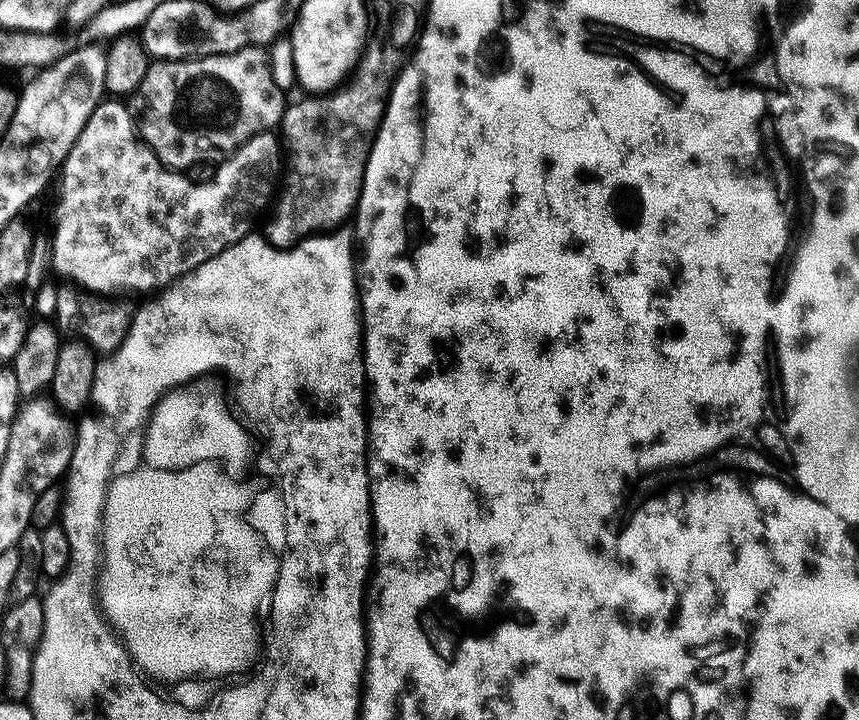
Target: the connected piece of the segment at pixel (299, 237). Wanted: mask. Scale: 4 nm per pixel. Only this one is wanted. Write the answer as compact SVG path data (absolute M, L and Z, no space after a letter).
M344 87L331 98L304 99L308 100L300 100L297 104L289 103L278 125L282 148L286 153L286 171L282 176L278 199L275 201L276 209L275 204L271 209L272 221L268 224L268 232L266 231L268 243L276 248L291 248L309 236L335 230L347 221L344 220L347 216L349 219L355 213L356 203L360 200L360 191L364 185L368 151L372 148L380 121L384 119L384 111L378 106L354 106L356 95L349 94Z

